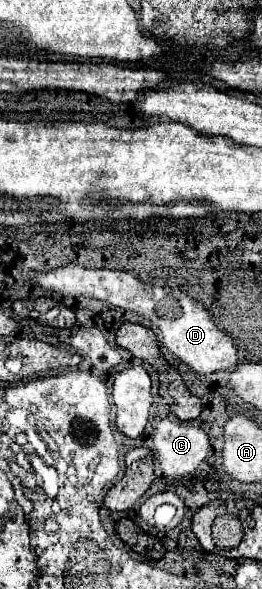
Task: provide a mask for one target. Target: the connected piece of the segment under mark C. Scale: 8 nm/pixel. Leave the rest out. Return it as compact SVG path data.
M161 421L153 435L159 469L169 477L193 473L209 453L207 433L193 425Z

